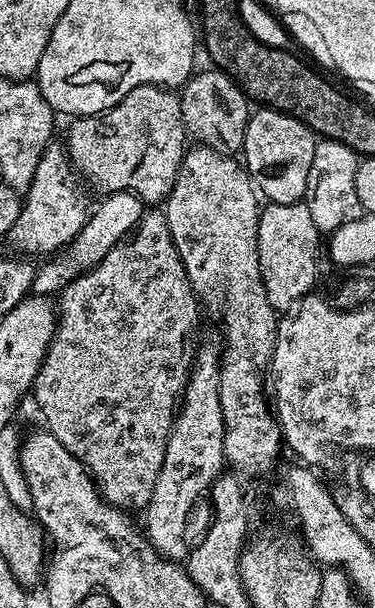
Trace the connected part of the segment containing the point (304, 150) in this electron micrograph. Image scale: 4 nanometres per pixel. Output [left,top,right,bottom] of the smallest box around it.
[241,107,316,205]

